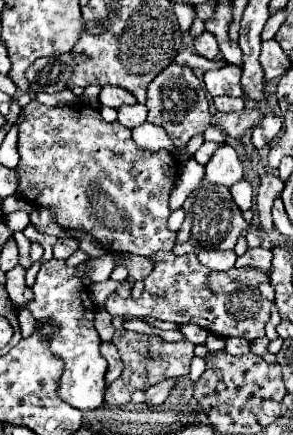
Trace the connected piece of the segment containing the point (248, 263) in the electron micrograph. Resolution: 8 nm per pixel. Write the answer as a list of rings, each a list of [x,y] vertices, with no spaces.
[[[254,248],[248,250],[244,256],[240,256],[234,264],[236,268],[258,268],[264,274],[272,272],[272,252],[266,248]]]

